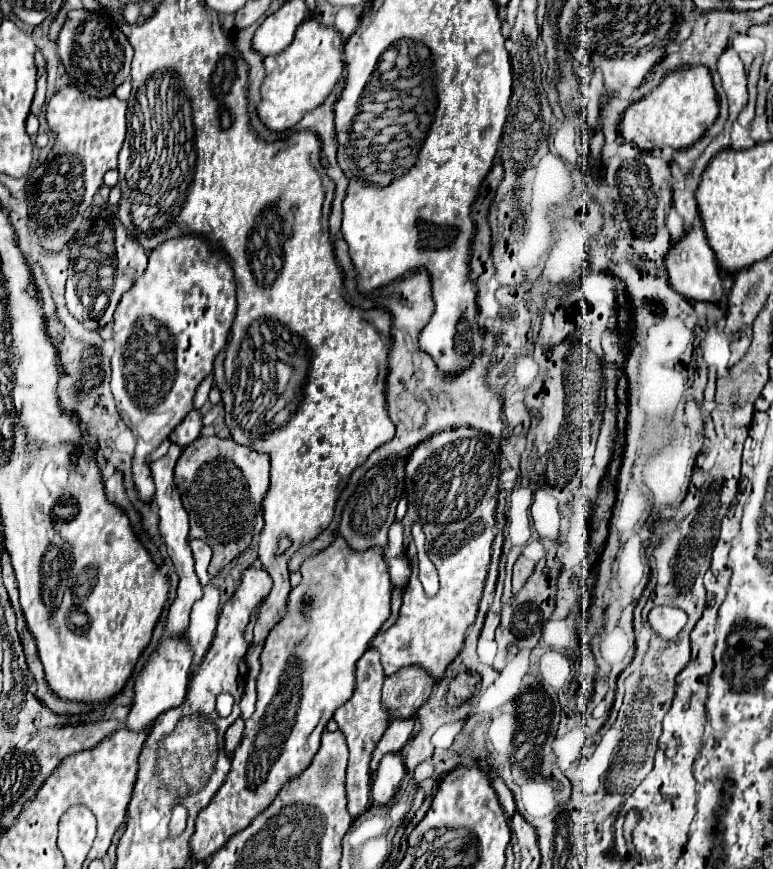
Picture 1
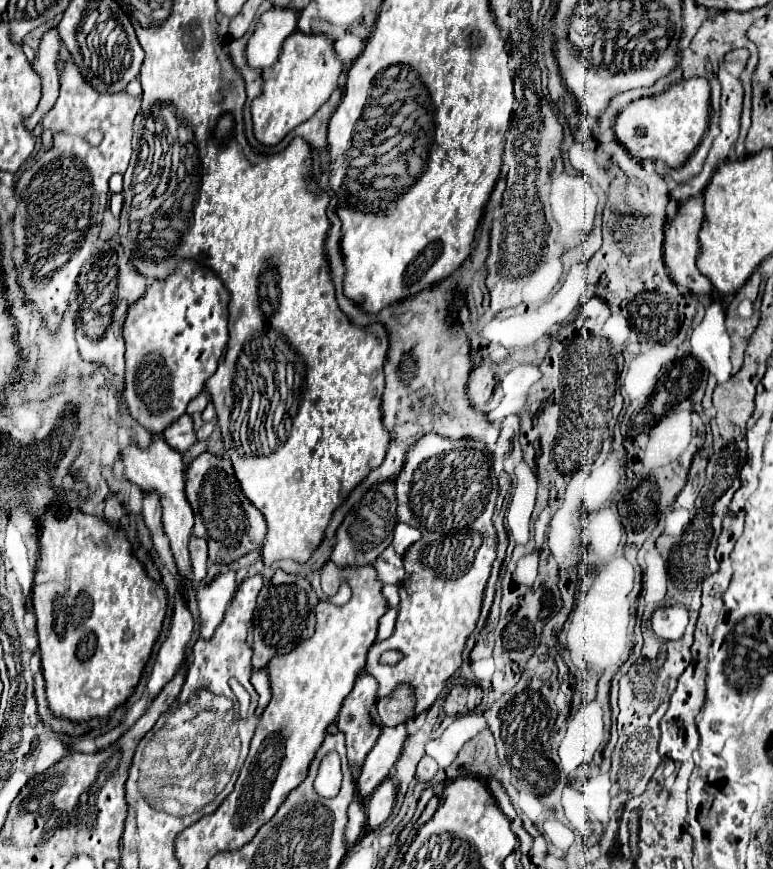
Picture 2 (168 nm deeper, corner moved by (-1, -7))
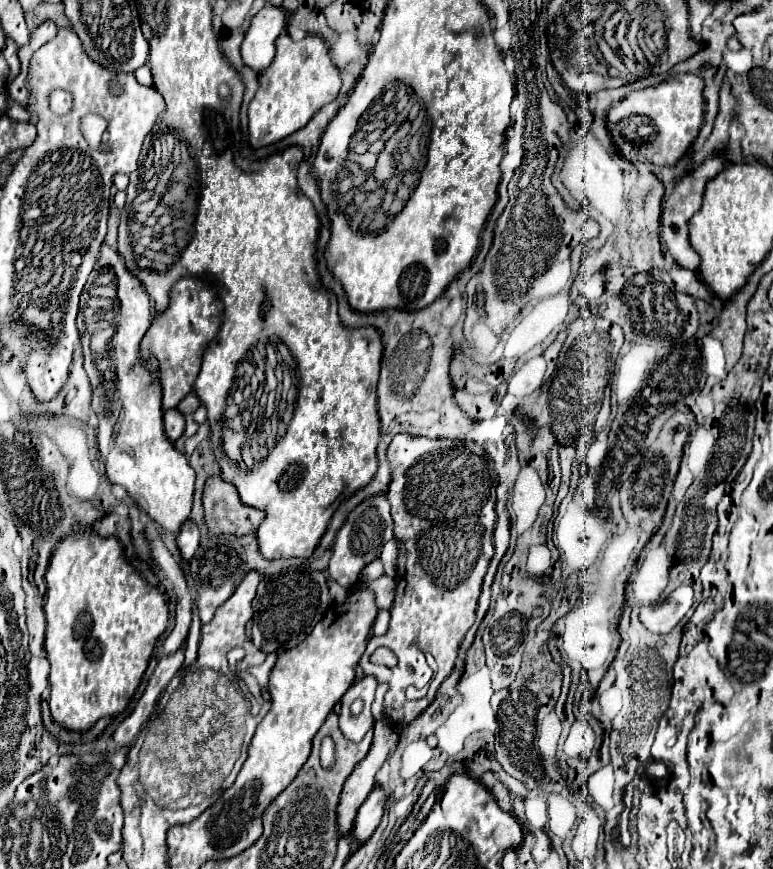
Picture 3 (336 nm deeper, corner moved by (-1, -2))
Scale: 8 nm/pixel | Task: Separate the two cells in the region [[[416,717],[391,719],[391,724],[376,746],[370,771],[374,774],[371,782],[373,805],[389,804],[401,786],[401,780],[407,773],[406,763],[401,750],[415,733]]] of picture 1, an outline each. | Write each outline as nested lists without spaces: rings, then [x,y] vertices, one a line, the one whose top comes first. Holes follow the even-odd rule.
[[[416,717],[391,719],[391,724],[384,732],[383,737],[378,746],[376,746],[372,760],[370,761],[370,771],[372,774],[376,773],[380,760],[389,752],[401,752],[405,744],[415,733],[417,725]]]
[[[389,752],[379,762],[371,782],[371,799],[373,805],[389,804],[401,786],[401,780],[407,773],[403,753]]]

